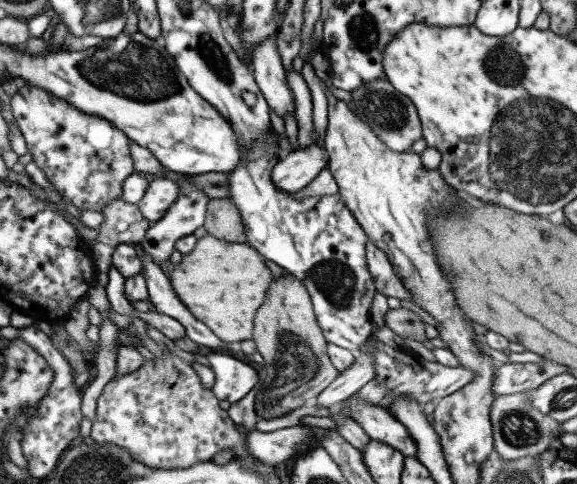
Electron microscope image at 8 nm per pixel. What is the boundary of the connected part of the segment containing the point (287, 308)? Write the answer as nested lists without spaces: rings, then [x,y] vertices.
[[[292,275],[271,283],[265,303],[255,317],[253,339],[256,351],[265,361],[265,383],[255,401],[255,414],[261,419],[275,419],[302,407],[308,399],[318,397],[335,379],[339,371],[327,353],[328,341],[318,326],[307,288]]]

